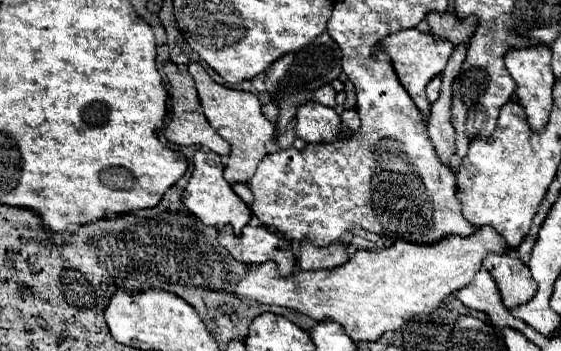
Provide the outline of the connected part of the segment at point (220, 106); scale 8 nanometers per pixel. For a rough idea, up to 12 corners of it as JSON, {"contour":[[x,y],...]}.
{"contour":[[188,63],[204,115],[230,143],[224,177],[248,183],[274,125],[254,93]]}

